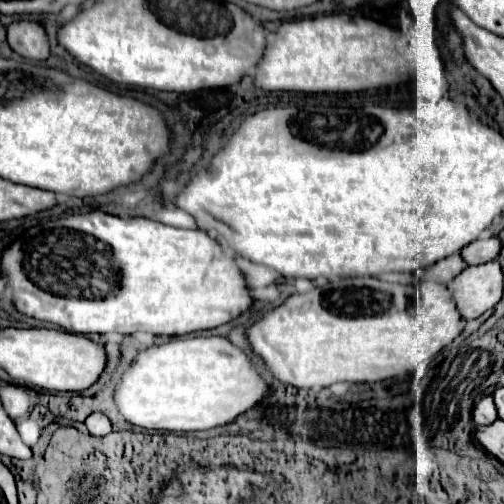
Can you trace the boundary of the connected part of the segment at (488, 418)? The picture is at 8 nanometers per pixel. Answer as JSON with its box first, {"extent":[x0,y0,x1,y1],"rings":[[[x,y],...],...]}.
{"extent":[473,395,497,425],"rings":[[[485,395],[479,401],[475,401],[475,409],[473,409],[475,425],[489,425],[495,419],[497,419],[497,411],[495,411],[495,403],[491,395]]]}

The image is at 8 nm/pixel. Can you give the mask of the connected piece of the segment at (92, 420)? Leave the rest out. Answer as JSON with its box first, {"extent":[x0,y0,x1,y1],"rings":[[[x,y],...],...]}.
{"extent":[85,413,111,437],"rings":[[[91,413],[87,419],[85,419],[85,427],[91,435],[95,437],[101,437],[101,435],[107,435],[111,433],[111,423],[109,419],[103,415],[103,413]]]}

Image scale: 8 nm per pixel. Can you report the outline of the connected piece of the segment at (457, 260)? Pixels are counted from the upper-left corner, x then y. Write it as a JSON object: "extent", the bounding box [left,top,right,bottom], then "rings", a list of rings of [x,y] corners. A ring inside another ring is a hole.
{"extent":[427,255,467,285],"rings":[[[451,255],[451,257],[445,257],[443,261],[437,261],[437,265],[431,265],[427,267],[427,275],[431,275],[437,283],[443,283],[447,285],[457,273],[461,273],[463,269],[467,267],[467,263],[459,257],[459,255]]]}

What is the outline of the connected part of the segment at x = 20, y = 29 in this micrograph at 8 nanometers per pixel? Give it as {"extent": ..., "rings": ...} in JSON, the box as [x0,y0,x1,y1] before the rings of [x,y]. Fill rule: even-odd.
{"extent":[7,21,49,61],"rings":[[[31,21],[11,23],[7,27],[7,41],[9,41],[9,47],[25,59],[45,61],[49,57],[47,35],[43,27],[37,23],[31,23]]]}

